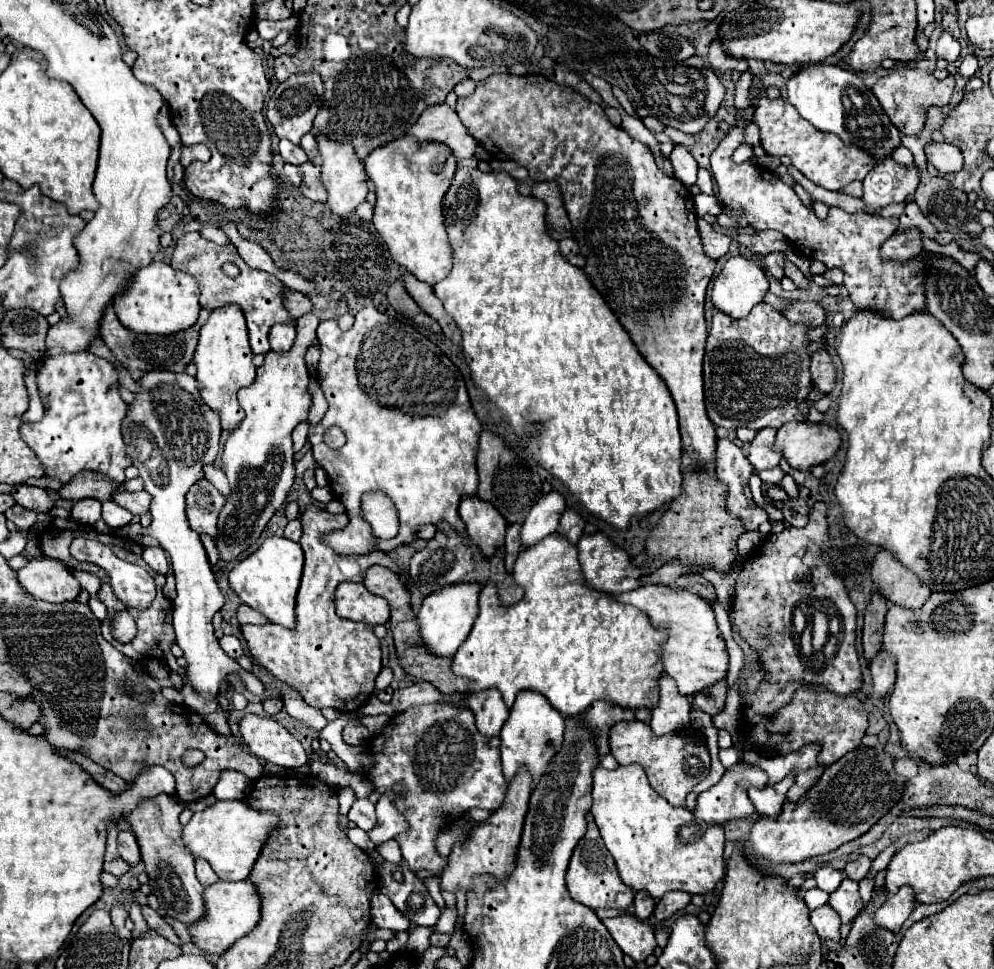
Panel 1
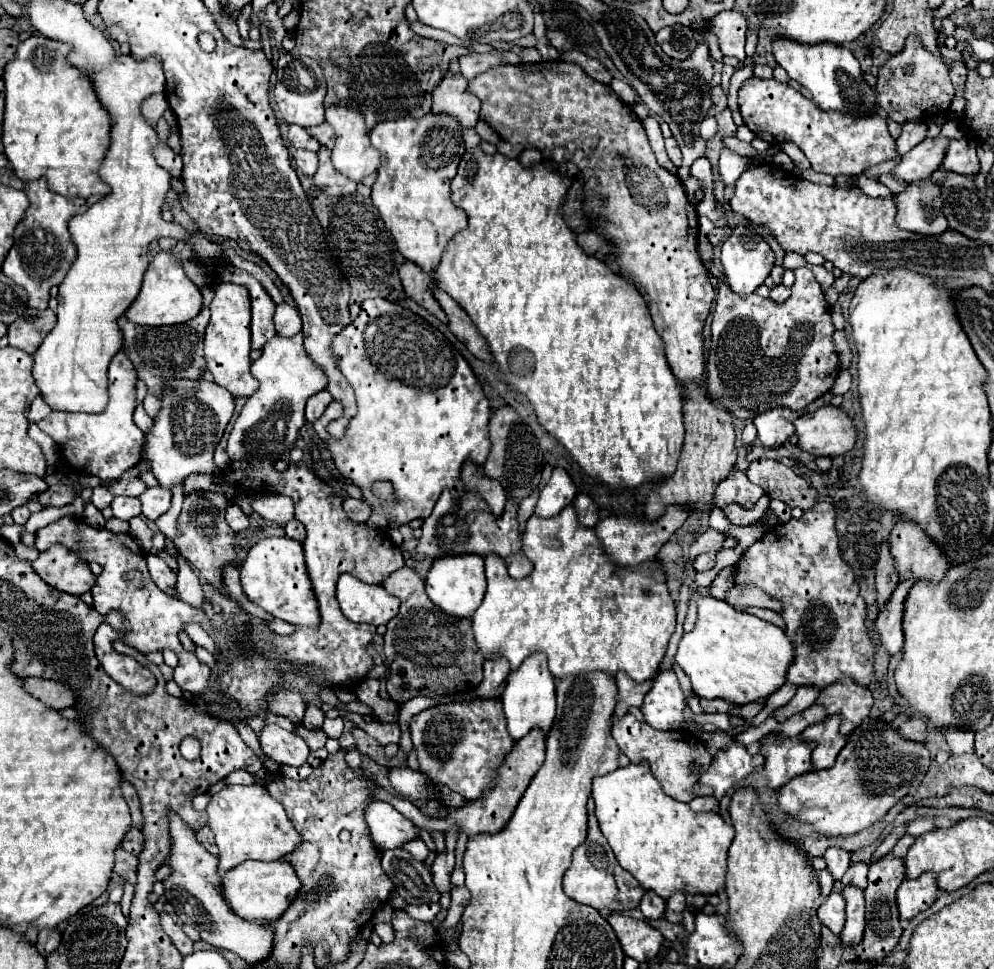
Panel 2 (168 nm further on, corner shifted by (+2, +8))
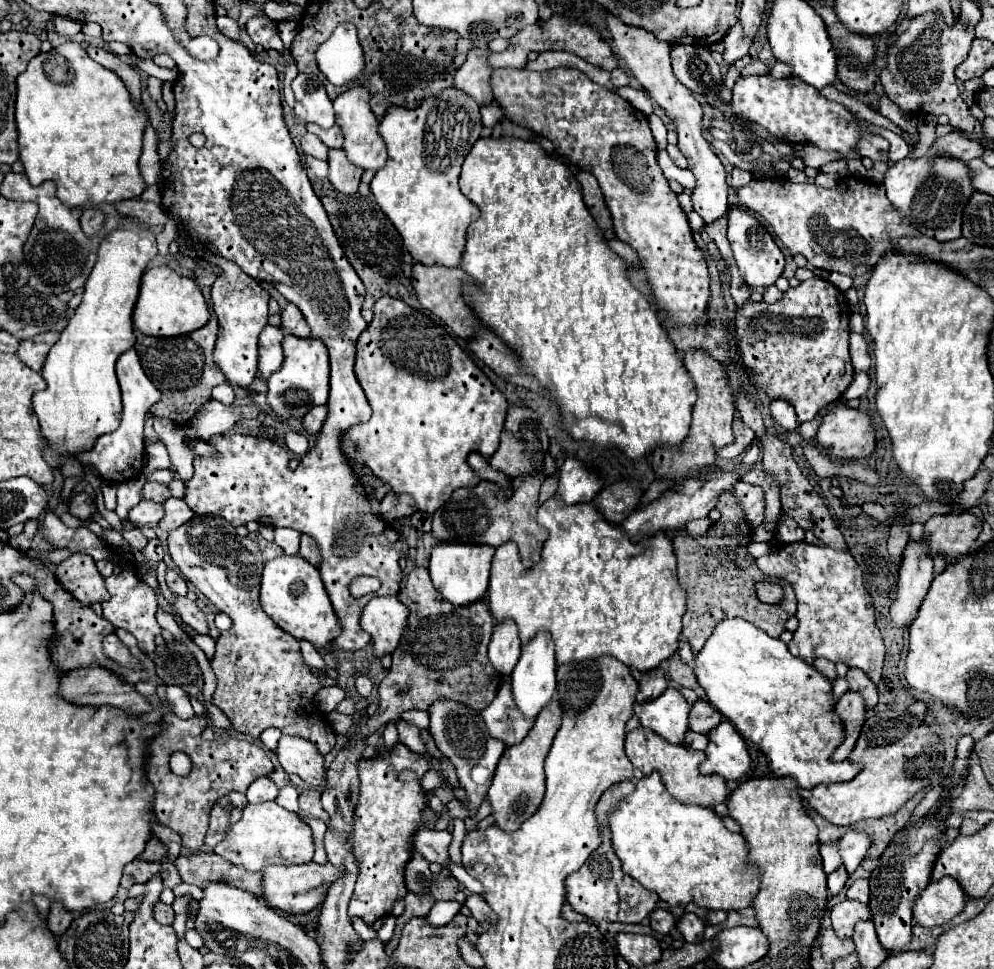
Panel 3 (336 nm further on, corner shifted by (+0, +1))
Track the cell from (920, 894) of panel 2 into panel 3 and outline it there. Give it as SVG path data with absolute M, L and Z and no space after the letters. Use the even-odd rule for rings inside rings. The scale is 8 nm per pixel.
M942 877L938 883L930 883L924 891L920 891L920 897L916 897L916 903L912 905L914 921L922 927L942 925L958 915L964 903L966 895L958 881L952 877Z

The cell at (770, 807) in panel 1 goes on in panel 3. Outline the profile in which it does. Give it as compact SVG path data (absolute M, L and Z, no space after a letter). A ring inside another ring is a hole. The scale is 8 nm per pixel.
M742 617L722 619L708 637L702 651L694 657L694 675L714 709L728 717L744 735L744 739L754 743L766 755L772 775L794 777L802 789L812 789L820 783L850 781L860 771L860 767L852 765L850 761L834 763L830 759L832 751L844 737L840 721L836 721L838 717L834 715L834 707L830 703L832 683L812 665L794 657L784 641L770 637L750 621Z

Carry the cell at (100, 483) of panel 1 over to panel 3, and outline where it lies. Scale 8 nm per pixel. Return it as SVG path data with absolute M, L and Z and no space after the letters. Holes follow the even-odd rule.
M146 483L142 487L142 499L148 499L148 501L154 501L154 503L164 503L170 495L168 487L166 485L160 485L160 483Z

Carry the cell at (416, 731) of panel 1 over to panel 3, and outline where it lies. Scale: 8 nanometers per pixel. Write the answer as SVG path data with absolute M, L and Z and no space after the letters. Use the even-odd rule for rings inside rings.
M510 679L502 683L494 701L480 711L480 717L484 725L488 725L488 733L492 735L492 739L502 741L506 747L520 743L534 723L524 719L522 713L516 709L510 691Z

